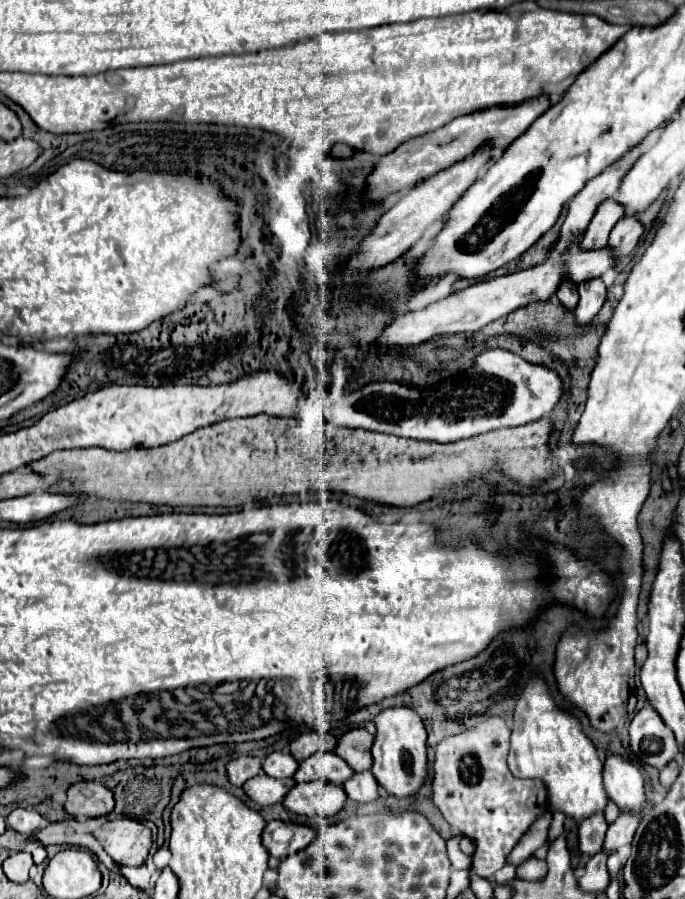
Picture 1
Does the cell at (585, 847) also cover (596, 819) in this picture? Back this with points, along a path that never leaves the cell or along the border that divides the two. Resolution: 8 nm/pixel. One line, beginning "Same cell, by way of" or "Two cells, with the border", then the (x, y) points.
Same cell, by way of (594, 847)

